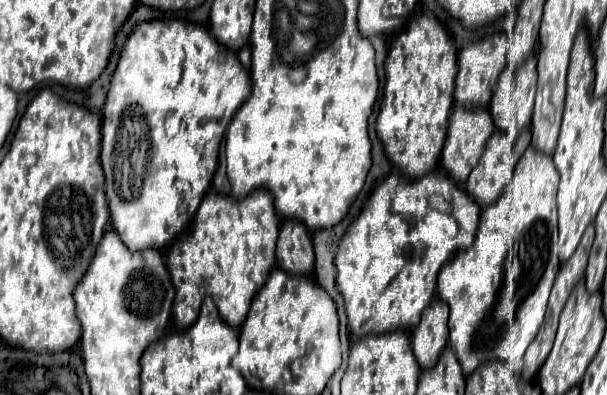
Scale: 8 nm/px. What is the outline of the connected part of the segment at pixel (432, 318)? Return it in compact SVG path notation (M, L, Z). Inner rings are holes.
M437 298L433 300L431 308L423 312L423 320L413 330L411 346L421 370L431 368L431 364L439 360L443 348L447 346L447 338L449 338L447 316L449 316L447 304L443 304L443 300Z

